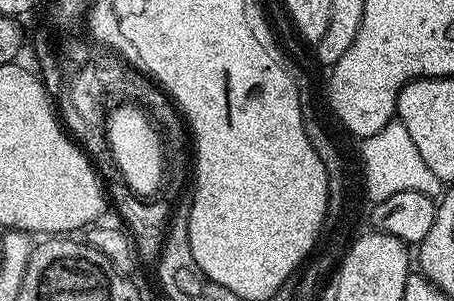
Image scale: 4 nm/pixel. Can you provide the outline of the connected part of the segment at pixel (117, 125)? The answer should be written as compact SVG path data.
M121 103L116 109L110 110L106 120L111 152L125 178L126 198L130 198L130 202L162 202L164 206L170 202L170 198L159 183L164 178L161 135L140 106L138 108L128 103Z

